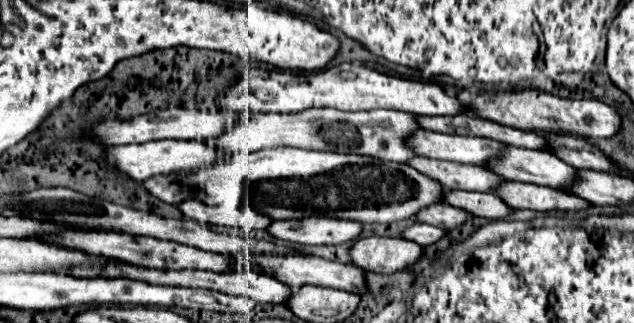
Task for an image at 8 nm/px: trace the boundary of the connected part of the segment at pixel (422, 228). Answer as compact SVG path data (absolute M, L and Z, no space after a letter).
M416 223L416 225L412 225L412 227L408 227L408 229L404 231L404 237L406 237L406 239L416 241L418 245L424 245L424 247L440 241L440 239L446 237L446 235L448 235L448 231L444 231L444 229L440 229L440 227L432 227L432 225L428 225L428 223Z

